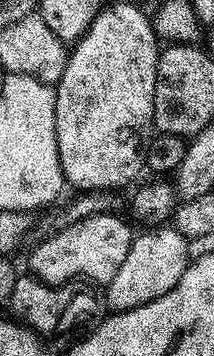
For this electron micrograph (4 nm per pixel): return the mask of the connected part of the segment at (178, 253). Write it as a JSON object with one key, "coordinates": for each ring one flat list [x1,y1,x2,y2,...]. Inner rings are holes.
{"coordinates":[[153,226,145,233,134,235,131,250,127,250,127,259,115,278,104,285,103,300,109,303,110,313,135,310,135,306,143,306,155,298,163,298,167,290,183,278,183,270,187,270,191,257,189,254,189,241,183,234,179,234,171,226]]}

